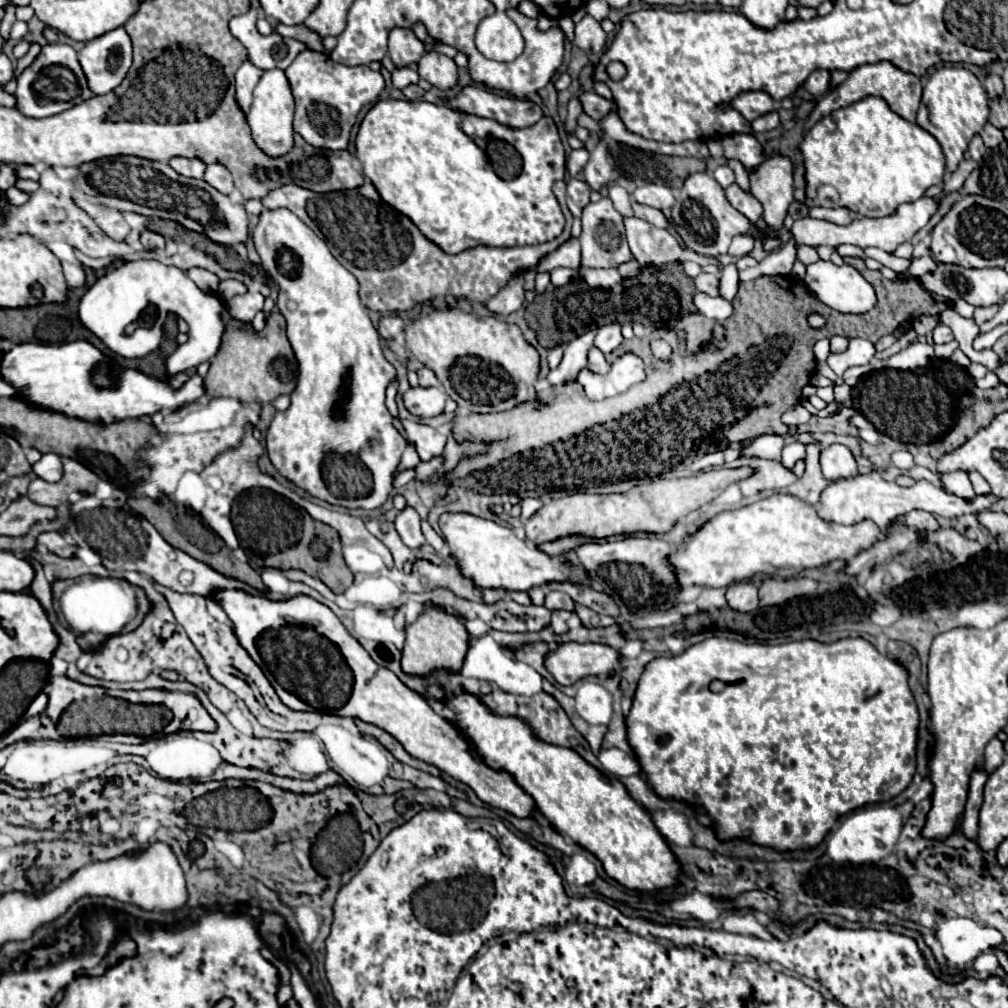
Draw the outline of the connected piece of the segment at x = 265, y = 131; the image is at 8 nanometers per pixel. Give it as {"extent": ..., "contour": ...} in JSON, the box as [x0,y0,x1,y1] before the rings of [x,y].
{"extent":[248,70,294,156],"contour":[[[264,70],[258,86],[254,88],[254,100],[248,112],[248,124],[252,128],[254,142],[270,156],[282,156],[292,150],[292,114],[294,96],[284,70]]]}

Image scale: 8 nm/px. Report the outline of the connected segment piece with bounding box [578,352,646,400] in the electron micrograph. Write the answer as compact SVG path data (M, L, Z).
M632 352L618 356L608 374L594 374L590 368L582 368L578 374L578 382L584 386L590 400L602 400L626 392L630 386L642 382L644 378L644 362Z

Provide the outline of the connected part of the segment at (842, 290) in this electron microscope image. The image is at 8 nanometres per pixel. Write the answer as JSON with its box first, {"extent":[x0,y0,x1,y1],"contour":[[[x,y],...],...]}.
{"extent":[804,260,876,314],"contour":[[[818,260],[814,264],[806,266],[806,276],[804,276],[804,284],[808,286],[808,290],[826,306],[830,306],[832,310],[838,312],[846,312],[846,314],[862,314],[868,312],[874,302],[876,302],[876,294],[874,288],[864,280],[864,276],[850,264],[842,264],[836,266],[830,260]]]}

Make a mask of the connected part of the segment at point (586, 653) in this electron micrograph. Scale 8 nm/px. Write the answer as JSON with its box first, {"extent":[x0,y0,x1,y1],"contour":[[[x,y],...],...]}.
{"extent":[544,642,618,684],"contour":[[[562,642],[556,652],[544,656],[546,670],[556,678],[558,684],[574,684],[584,676],[612,674],[618,662],[618,652],[598,642]]]}

